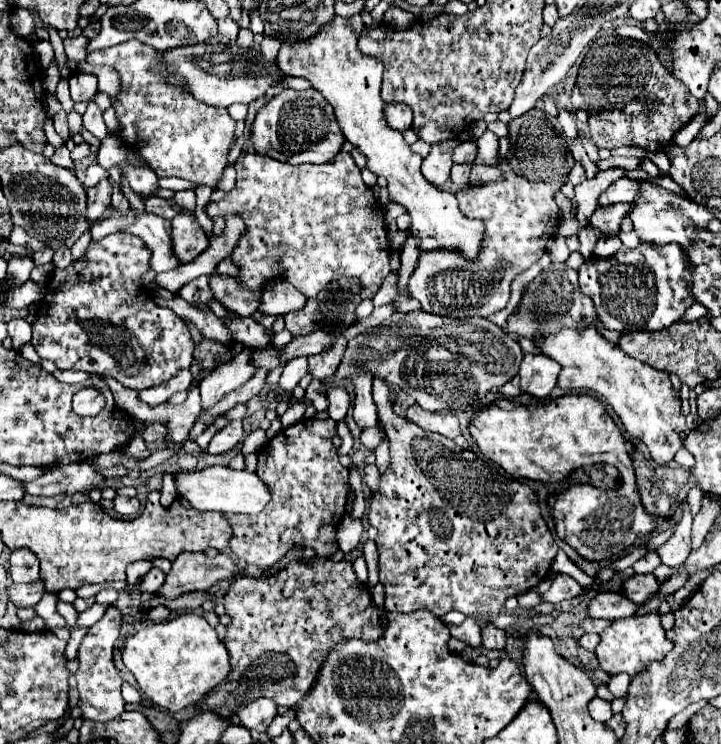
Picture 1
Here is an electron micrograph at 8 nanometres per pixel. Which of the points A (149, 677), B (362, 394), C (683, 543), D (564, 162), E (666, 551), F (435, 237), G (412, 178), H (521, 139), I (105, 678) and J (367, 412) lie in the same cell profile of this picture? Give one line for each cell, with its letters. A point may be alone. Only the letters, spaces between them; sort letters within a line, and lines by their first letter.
A
B J
C E
D H
F G
I

